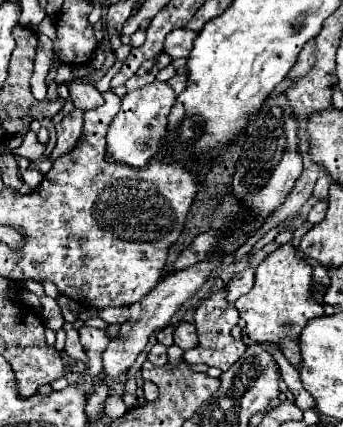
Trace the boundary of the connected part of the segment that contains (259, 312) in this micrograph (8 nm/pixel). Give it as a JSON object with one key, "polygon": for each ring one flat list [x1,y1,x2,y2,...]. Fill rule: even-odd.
{"polygon":[[287,242,287,244,281,244,275,252,271,252,259,264,259,268,255,272,253,288,235,302,241,318,247,322,249,338,253,342,283,344,281,352,295,368,299,368,299,364,301,364,297,338,299,338,305,322,311,318,323,316,323,306,319,302,313,302,313,298,309,294,311,282,313,282,313,268,305,260,297,258,297,246],[285,322,289,322,293,326,287,332,283,330]]}

